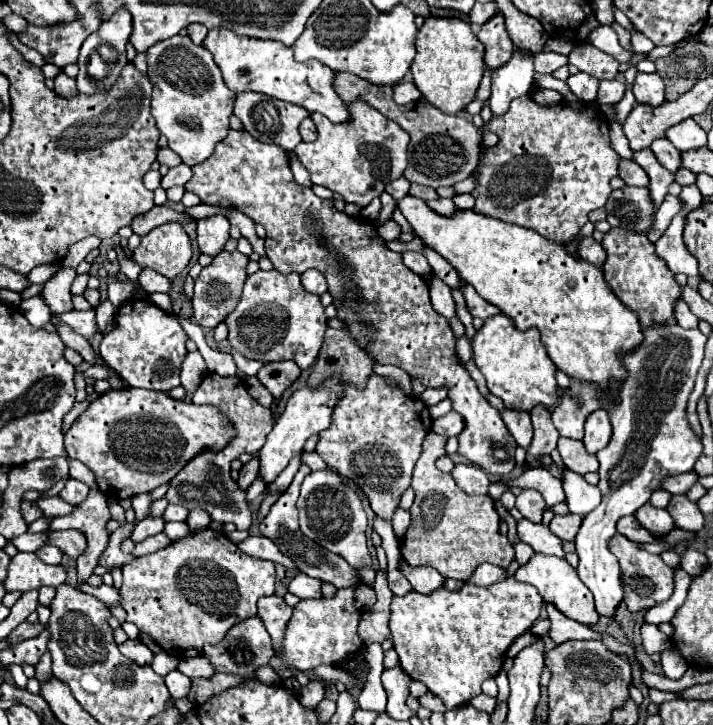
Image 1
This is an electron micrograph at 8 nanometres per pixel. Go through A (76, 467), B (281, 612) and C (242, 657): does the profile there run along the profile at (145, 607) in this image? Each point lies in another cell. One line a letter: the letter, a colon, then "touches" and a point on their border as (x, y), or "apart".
A: apart
B: touches (260, 598)
C: touches (225, 633)

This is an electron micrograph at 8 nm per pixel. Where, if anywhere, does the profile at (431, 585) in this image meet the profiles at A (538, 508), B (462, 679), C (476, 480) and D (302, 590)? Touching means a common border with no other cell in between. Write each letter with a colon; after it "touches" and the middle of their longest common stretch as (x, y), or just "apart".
A: apart
B: touches (429, 593)
C: apart
D: apart

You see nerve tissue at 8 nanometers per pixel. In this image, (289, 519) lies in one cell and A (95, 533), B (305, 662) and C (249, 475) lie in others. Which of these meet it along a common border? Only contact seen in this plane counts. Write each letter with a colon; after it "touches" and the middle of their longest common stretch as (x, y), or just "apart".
A: apart
B: touches (347, 587)
C: apart

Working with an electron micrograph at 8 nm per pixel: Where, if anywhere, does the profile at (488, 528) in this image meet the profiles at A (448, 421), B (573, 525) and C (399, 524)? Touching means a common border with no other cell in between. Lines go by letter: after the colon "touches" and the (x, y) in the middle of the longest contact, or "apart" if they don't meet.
A: touches (439, 434)
B: apart
C: touches (409, 523)

